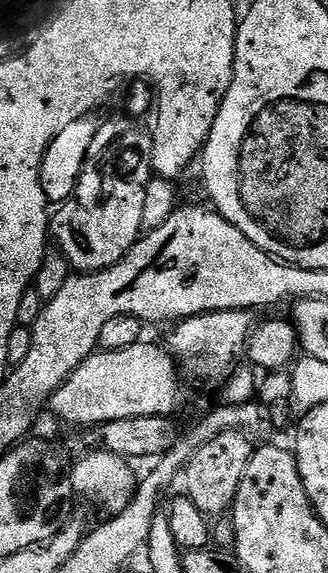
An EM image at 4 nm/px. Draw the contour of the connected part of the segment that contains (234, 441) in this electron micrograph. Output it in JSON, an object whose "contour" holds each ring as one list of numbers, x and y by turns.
{"contour":[[246,431,226,432,217,438,213,438,209,442,205,442,205,446,201,446,201,450,197,450,197,454,193,454,193,458,189,461,185,469,185,480,187,476,187,488,185,495,197,506,197,510,201,510,203,515,208,518,219,516,222,512,230,513,232,511,235,495,241,486,241,478,245,474,245,466,249,462,253,451,253,443]]}

